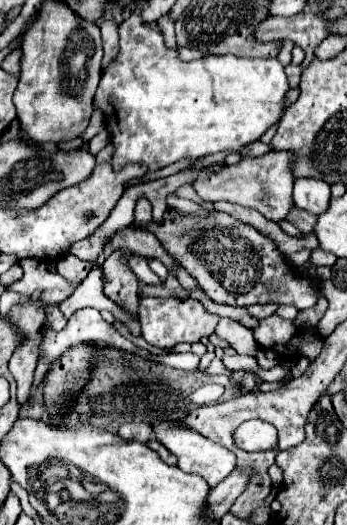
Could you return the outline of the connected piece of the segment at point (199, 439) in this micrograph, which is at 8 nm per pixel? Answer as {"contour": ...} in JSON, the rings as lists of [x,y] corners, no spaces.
{"contour":[[[163,422],[163,424],[155,424],[155,430],[153,430],[155,438],[167,446],[177,458],[179,458],[179,468],[183,472],[195,472],[195,474],[203,474],[203,478],[209,482],[209,486],[217,486],[229,472],[233,472],[233,468],[237,466],[235,460],[237,456],[233,452],[229,452],[225,446],[213,442],[213,440],[207,440],[203,438],[201,434],[185,428],[185,426],[179,426],[179,424],[173,424],[173,422]]]}

